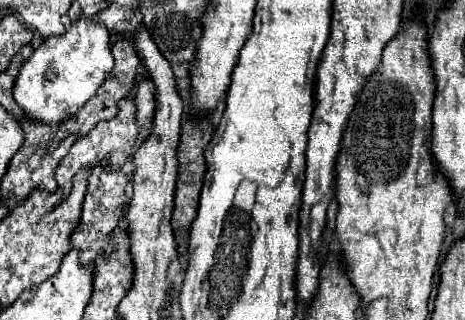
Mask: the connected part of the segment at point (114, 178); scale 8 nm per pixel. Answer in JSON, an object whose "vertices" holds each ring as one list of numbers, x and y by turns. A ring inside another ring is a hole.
{"vertices":[[106,160,104,164,96,166,90,174,90,186,88,186,88,194,84,200,84,210,82,210,82,220,80,226,76,228,76,232,72,234,72,246,78,248,80,252,80,260,82,264,90,264,94,262,96,256,106,256,104,249,114,249,114,245,110,242,110,234,114,232,120,218,124,216,124,208,128,204,128,194,126,188,132,182,130,176,110,170,110,162]]}

